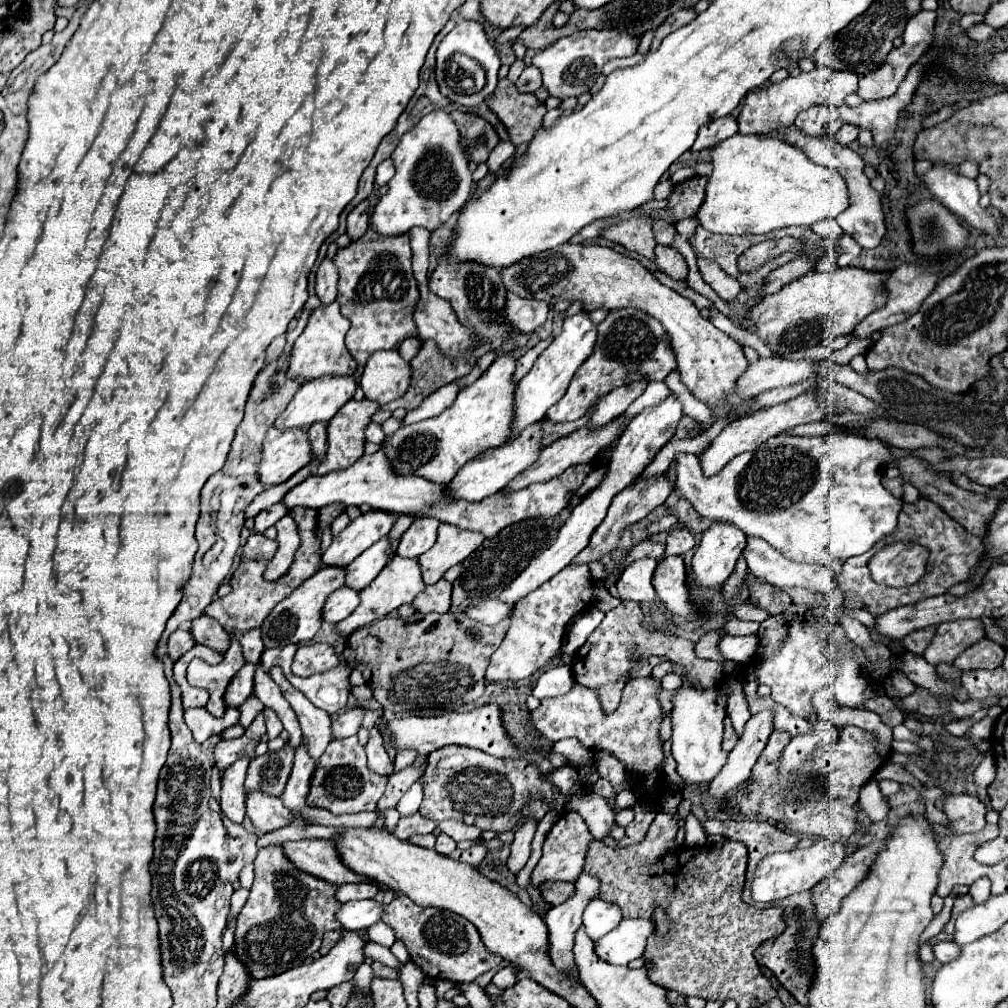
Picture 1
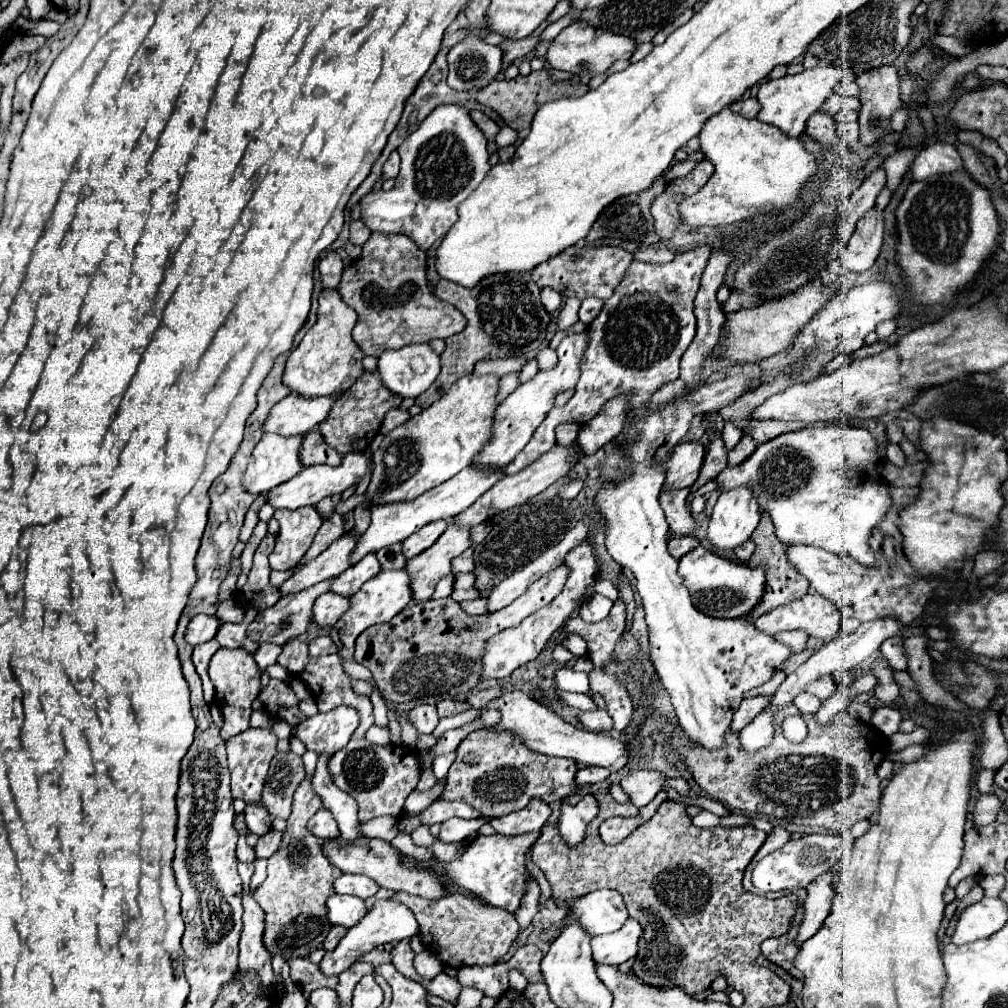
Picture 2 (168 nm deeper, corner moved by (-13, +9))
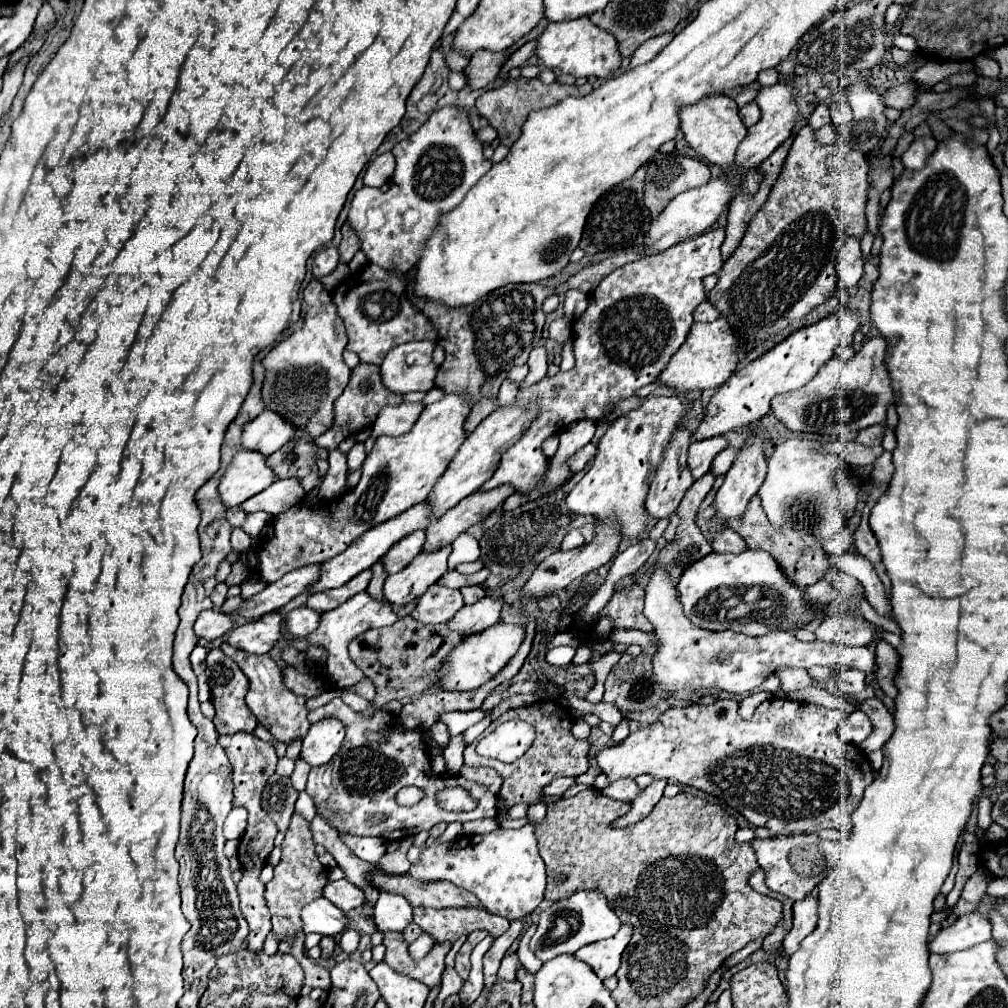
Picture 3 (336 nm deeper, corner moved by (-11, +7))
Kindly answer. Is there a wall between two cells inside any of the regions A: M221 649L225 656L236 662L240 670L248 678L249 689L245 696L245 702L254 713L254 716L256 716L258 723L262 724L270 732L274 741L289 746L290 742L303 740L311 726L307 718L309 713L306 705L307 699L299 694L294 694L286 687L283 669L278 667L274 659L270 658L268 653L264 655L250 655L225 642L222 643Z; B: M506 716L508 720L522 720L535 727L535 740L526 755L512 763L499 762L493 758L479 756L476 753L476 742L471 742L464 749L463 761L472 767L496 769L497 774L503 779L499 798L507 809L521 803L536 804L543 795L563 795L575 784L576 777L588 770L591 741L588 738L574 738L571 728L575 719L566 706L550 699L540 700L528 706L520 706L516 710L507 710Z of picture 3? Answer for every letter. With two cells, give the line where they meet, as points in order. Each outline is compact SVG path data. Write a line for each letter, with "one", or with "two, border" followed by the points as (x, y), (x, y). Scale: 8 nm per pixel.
A: one
B: two, border (574, 779), (571, 776), (556, 777), (541, 790), (542, 795)

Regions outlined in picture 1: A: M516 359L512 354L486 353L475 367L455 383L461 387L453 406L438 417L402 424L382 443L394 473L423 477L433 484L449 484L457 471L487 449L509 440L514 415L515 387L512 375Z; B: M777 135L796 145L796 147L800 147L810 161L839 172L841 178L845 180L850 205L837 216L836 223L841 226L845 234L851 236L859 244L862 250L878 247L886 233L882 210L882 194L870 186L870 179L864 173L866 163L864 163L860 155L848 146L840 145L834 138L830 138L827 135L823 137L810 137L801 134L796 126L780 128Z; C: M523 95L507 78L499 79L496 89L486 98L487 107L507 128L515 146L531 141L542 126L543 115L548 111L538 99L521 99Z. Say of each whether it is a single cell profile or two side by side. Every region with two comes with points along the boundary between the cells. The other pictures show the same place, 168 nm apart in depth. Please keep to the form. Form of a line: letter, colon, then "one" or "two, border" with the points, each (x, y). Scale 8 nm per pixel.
A: two, border (499, 354), (473, 382), (461, 388)
B: one
C: one

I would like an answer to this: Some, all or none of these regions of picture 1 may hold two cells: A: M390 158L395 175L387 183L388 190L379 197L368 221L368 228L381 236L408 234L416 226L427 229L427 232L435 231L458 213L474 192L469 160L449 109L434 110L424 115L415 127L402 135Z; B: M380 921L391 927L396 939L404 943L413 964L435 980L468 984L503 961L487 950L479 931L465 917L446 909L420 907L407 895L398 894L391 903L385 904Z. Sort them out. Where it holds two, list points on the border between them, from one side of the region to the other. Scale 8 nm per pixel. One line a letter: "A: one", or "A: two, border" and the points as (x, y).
A: one
B: one

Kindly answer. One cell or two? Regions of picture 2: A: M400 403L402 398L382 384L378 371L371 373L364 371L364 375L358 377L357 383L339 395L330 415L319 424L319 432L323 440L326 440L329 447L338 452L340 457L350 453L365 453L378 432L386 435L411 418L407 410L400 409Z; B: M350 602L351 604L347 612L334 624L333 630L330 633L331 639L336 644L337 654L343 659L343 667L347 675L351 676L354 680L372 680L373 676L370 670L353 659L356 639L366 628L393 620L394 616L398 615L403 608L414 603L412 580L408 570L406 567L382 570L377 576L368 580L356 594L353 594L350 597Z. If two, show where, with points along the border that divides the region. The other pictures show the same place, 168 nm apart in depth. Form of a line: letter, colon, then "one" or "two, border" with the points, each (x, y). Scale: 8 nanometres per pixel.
A: two, border (399, 407), (392, 408), (384, 416), (379, 431)
B: one

